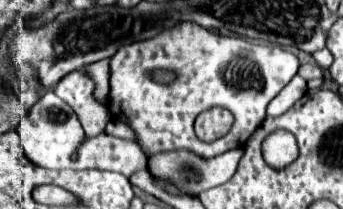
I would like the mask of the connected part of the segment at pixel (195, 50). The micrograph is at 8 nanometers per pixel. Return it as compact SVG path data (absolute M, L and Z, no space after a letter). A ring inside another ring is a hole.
M182 21L172 29L160 31L152 39L128 43L128 45L122 45L120 51L116 51L116 55L110 61L112 77L110 77L108 109L110 109L110 115L114 121L122 121L134 131L138 145L142 147L142 151L148 157L162 153L162 151L186 149L204 159L210 159L224 151L244 147L248 137L264 121L268 103L290 83L290 79L298 73L298 67L300 67L298 57L292 55L290 51L284 51L282 47L260 45L260 43L250 43L248 39L216 35L198 23ZM152 71L172 71L176 75L176 79L172 83L156 83L152 79ZM214 105L230 109L234 113L236 121L228 135L224 135L222 139L216 139L214 143L204 143L196 137L196 133L192 129L194 119L198 113L202 113Z

